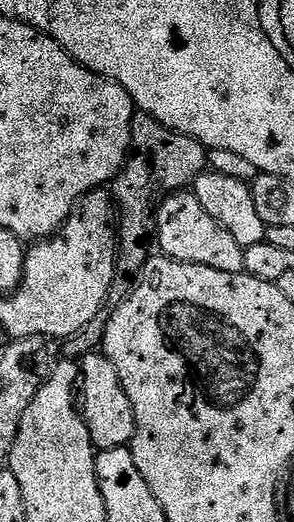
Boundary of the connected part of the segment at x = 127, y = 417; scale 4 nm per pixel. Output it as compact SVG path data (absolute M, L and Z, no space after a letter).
M102 351L88 352L78 361L78 391L81 393L81 415L91 435L91 443L96 449L128 447L135 433L135 415L133 406L113 370L113 362L104 356Z

